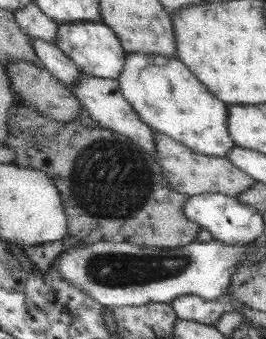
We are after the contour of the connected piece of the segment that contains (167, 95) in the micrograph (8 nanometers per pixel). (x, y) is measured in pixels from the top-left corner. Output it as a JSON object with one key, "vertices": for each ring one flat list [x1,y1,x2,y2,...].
{"vertices":[[142,53,127,54,124,71,118,80,123,96,128,103,131,103,143,122,154,131,169,135,204,155,214,157,226,158,227,153,236,146,228,129,230,112,228,112,227,103,218,99,179,57]]}

